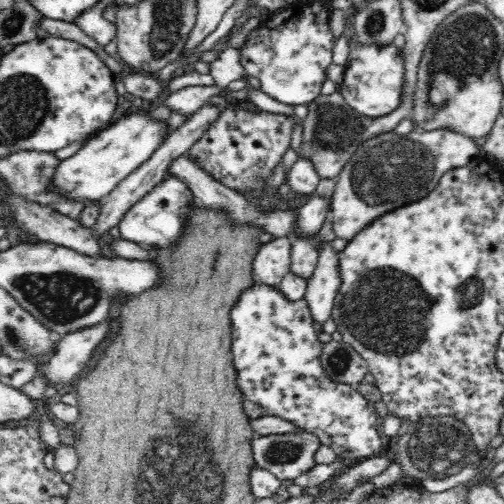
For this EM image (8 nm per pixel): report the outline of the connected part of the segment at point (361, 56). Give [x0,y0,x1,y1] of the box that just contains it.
[338,44,403,117]

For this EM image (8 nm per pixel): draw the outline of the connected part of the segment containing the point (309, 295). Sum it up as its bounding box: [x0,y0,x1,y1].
[303,238,340,323]

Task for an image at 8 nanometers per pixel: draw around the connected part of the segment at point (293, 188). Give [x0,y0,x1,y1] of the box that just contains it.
[284,159,320,196]

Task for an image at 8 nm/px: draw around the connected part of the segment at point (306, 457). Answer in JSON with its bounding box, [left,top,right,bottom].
[250,429,321,484]

